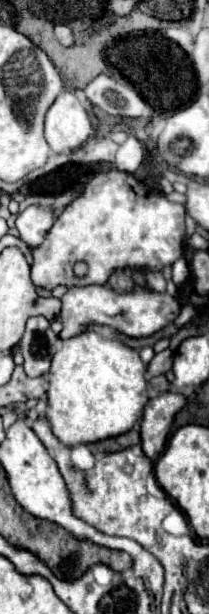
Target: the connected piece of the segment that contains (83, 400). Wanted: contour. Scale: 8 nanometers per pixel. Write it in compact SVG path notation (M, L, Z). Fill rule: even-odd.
M84 331L78 337L64 339L62 347L52 357L52 367L48 373L48 409L46 417L54 435L68 447L80 443L96 443L108 437L118 437L128 433L136 421L142 419L144 405L148 403L148 383L144 379L146 365L142 363L138 351L124 347L118 341L110 341L96 331Z

